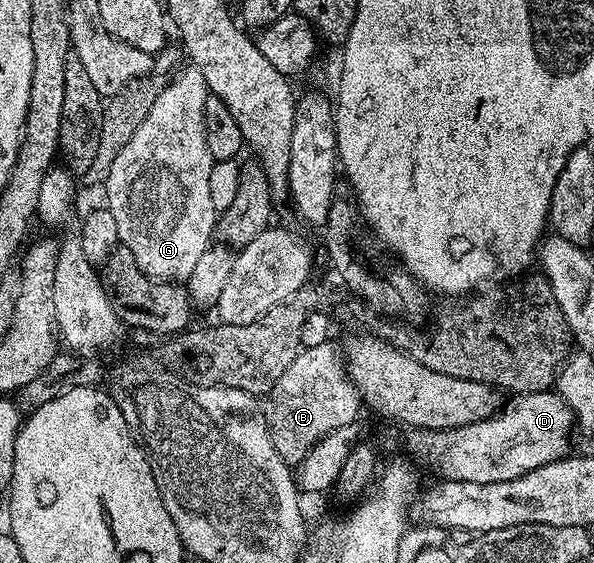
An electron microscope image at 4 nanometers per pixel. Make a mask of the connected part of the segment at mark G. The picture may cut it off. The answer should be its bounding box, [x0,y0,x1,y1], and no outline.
[103,64,219,284]

